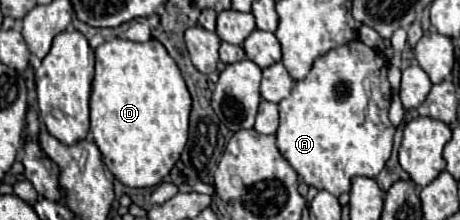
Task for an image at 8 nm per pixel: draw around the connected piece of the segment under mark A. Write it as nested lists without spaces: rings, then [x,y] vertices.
[[[361,41],[335,47],[315,59],[309,75],[279,103],[277,147],[303,183],[339,197],[349,191],[353,177],[375,177],[385,167],[395,135],[387,119],[389,97],[387,59],[379,51]]]

